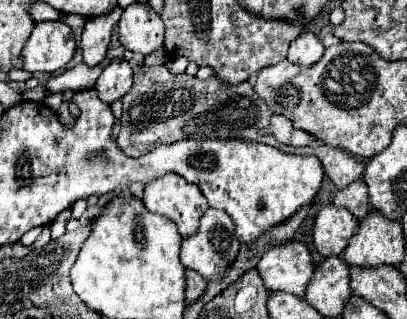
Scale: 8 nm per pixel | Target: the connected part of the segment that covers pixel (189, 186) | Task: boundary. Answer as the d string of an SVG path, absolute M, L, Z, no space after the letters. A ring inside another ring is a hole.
M174 173L152 179L144 187L142 201L150 211L172 219L182 237L188 237L198 229L200 217L208 209L202 191L198 191L194 183L186 183L186 179Z

